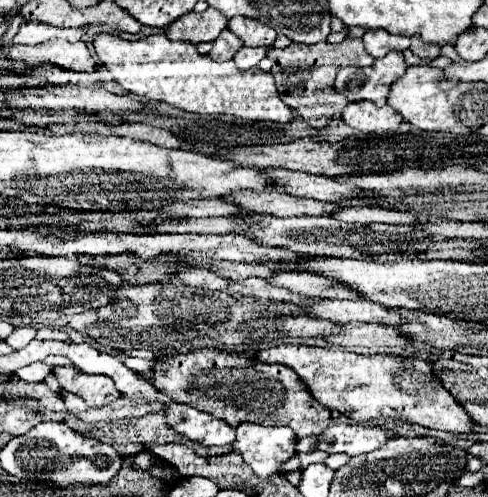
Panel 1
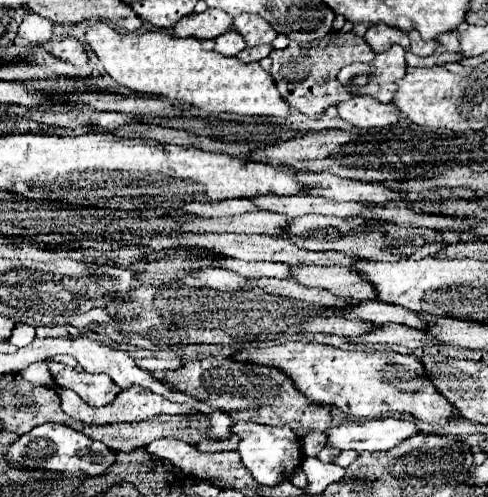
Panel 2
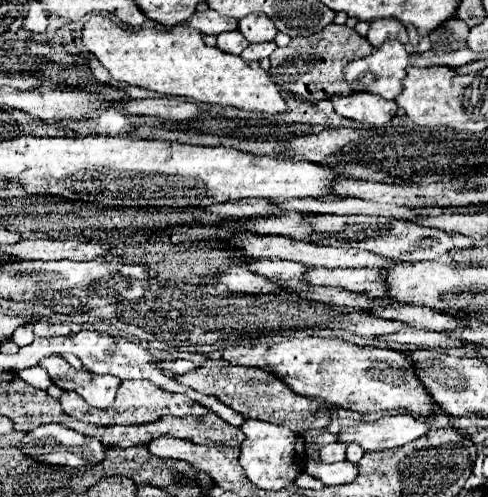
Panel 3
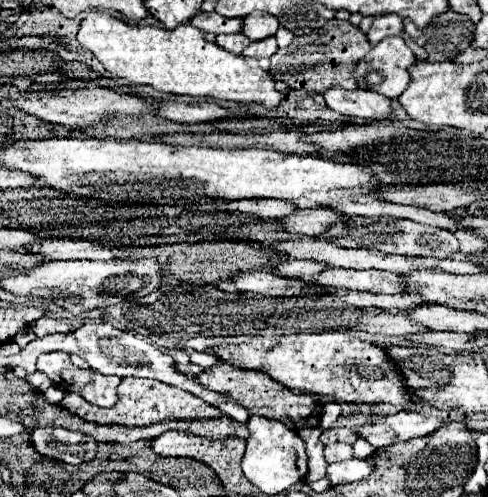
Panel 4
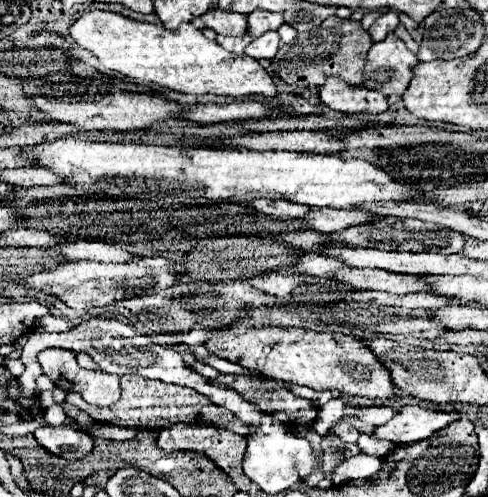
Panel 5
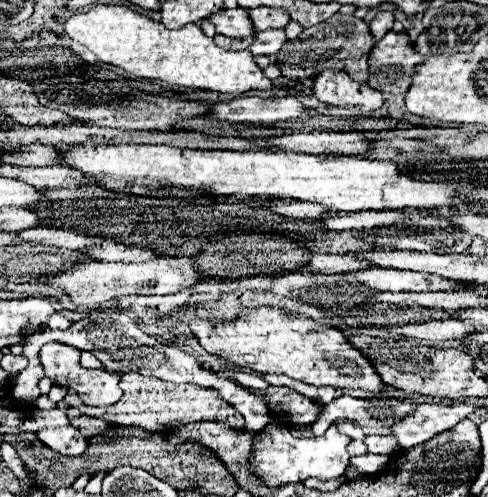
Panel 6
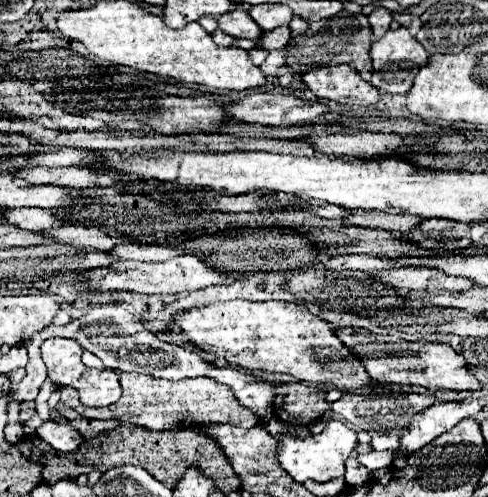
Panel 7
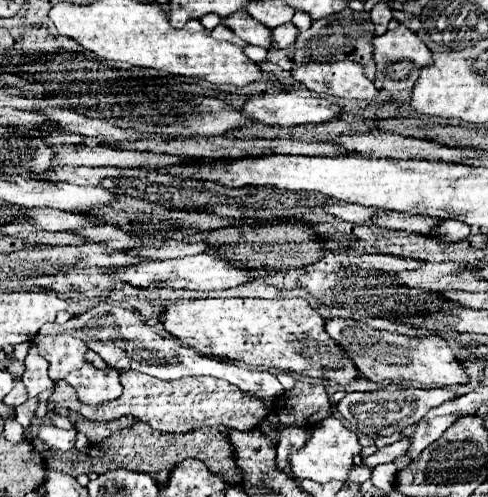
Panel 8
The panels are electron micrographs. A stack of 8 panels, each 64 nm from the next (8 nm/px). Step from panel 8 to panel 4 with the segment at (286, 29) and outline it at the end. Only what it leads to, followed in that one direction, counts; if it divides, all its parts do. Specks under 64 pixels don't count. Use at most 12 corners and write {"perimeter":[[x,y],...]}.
{"perimeter":[[276,38],[252,42],[244,56],[270,58],[278,50]]}

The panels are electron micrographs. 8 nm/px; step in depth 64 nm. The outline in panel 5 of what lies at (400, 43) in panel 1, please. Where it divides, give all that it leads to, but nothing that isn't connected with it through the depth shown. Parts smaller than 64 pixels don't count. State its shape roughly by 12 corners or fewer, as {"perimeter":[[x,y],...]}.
{"perimeter":[[396,12],[382,14],[372,26],[374,42],[384,40],[400,22]]}

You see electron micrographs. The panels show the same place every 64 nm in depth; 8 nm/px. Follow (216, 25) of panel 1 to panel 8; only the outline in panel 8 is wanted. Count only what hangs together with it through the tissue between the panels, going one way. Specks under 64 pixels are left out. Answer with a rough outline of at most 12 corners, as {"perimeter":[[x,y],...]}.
{"perimeter":[[246,10],[224,24],[248,44],[272,48],[272,30],[264,28]]}

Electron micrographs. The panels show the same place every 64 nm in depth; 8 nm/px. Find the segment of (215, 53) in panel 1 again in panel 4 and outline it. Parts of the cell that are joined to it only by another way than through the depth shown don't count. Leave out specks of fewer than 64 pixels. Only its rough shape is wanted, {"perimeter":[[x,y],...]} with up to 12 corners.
{"perimeter":[[244,34],[216,36],[216,44],[232,54],[242,54],[250,44]]}

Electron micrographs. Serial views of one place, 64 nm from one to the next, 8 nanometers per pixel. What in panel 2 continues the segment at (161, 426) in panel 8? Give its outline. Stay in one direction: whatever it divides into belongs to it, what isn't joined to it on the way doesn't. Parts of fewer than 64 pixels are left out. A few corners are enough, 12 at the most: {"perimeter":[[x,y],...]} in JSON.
{"perimeter":[[138,384],[102,408],[60,390],[62,410],[84,424],[140,422],[188,414],[188,404],[164,400]]}

